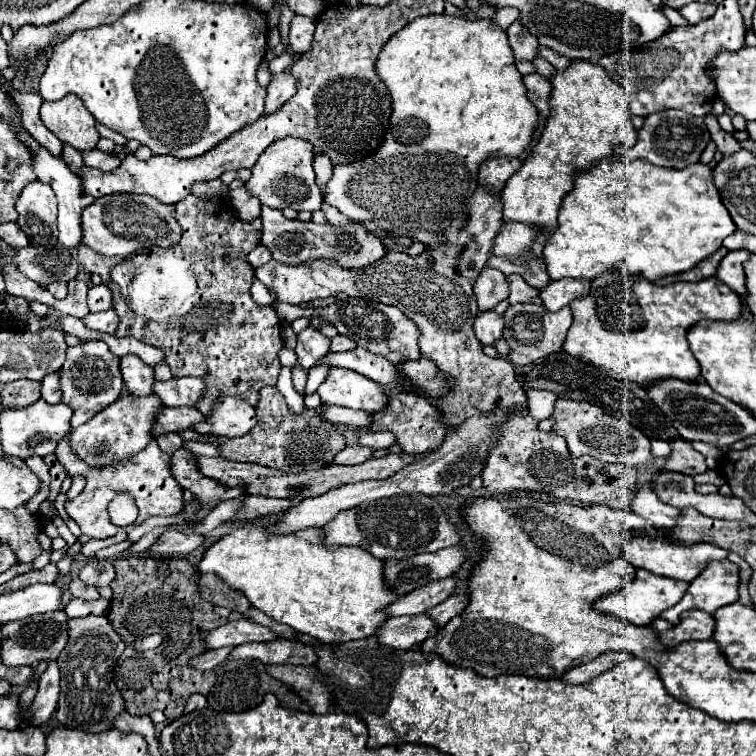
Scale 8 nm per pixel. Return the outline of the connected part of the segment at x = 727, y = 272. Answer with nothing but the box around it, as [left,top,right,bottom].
[716,249,750,295]

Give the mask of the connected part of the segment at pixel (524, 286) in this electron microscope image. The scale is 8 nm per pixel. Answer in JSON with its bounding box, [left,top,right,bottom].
[508,275,540,303]

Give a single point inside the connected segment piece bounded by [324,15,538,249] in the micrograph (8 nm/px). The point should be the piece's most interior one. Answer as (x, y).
(457, 98)

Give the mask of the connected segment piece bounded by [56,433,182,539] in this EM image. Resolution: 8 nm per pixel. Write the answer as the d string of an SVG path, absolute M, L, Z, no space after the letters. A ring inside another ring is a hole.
M66 433L66 437L62 437L62 443L58 443L56 447L56 457L66 467L70 477L80 475L82 479L86 479L84 491L76 499L66 503L66 513L80 525L82 533L92 539L106 539L118 533L118 527L108 519L108 503L120 493L128 493L136 501L140 513L134 525L144 523L152 515L170 517L182 511L182 487L174 483L174 477L170 475L170 455L160 451L156 439L152 439L144 451L126 459L124 463L98 469L98 467L88 467L84 461L80 461L80 457L70 447L70 433Z

